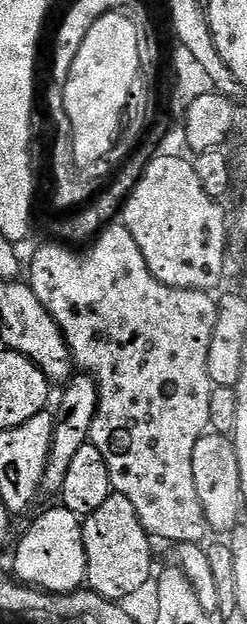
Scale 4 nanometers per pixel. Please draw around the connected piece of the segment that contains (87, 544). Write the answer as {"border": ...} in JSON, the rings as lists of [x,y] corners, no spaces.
{"border":[[[114,491],[108,502],[92,510],[92,514],[82,520],[82,533],[89,591],[100,594],[106,600],[120,602],[151,580],[155,571],[154,552],[150,549],[152,538],[144,530],[132,502],[128,502],[124,494]]]}

